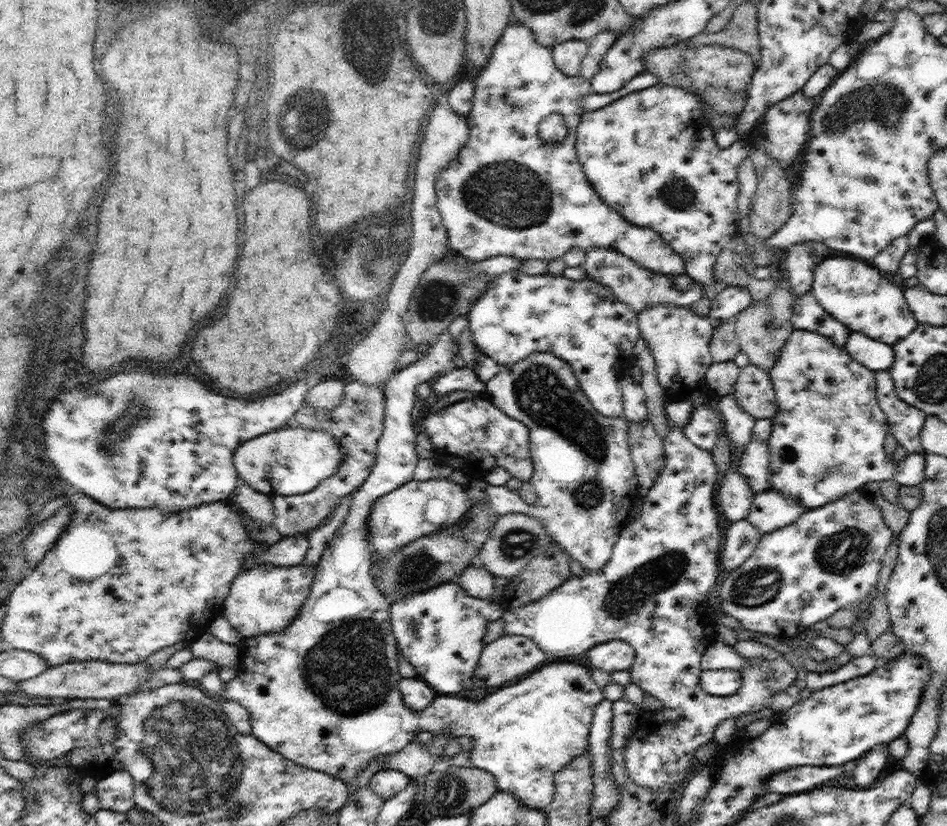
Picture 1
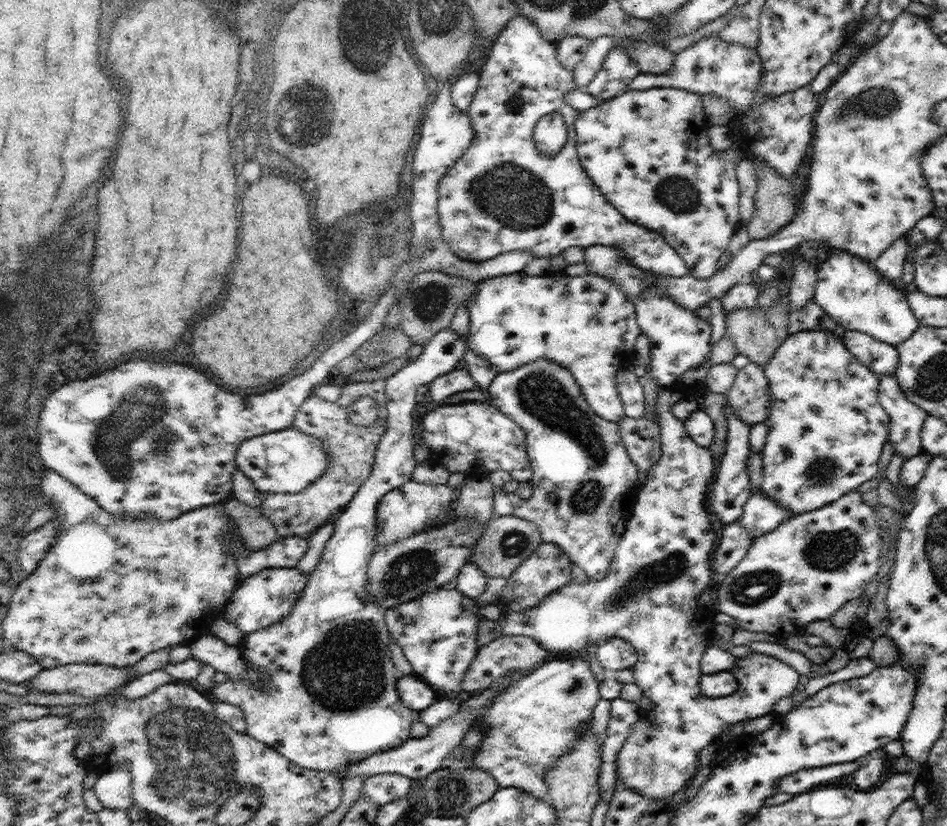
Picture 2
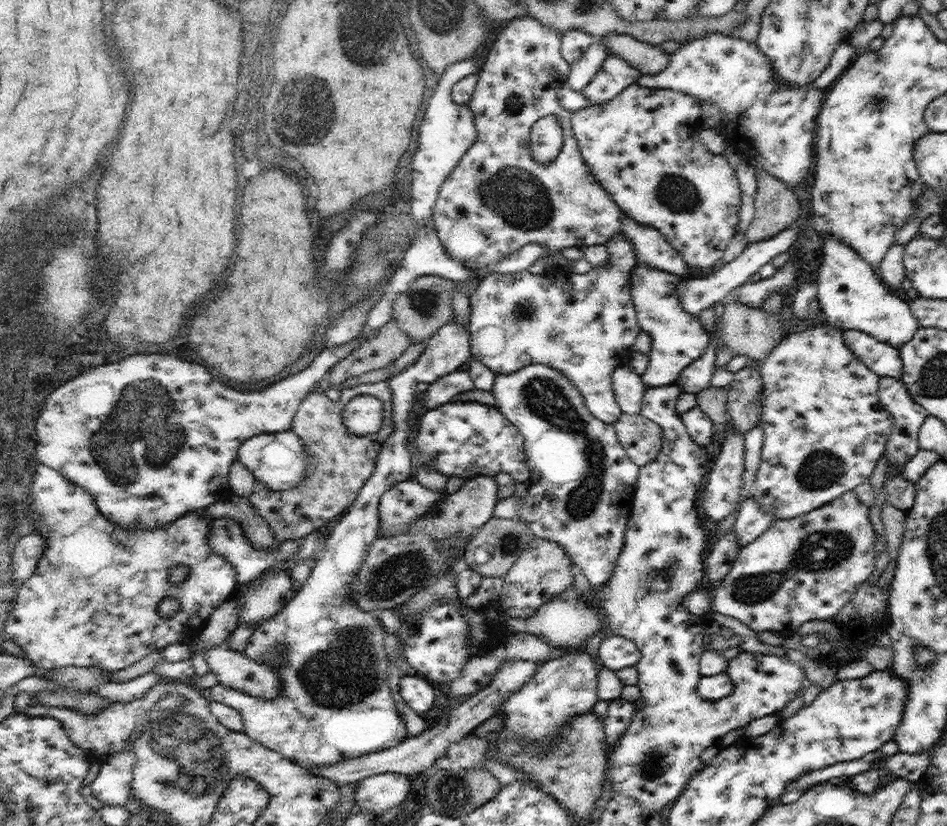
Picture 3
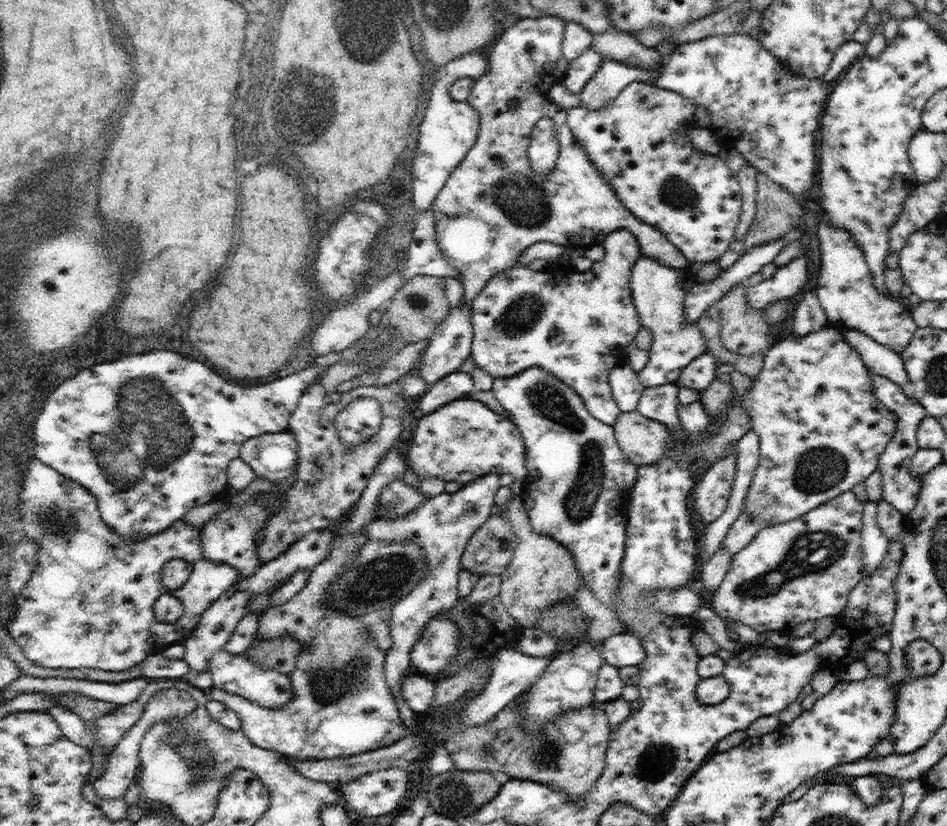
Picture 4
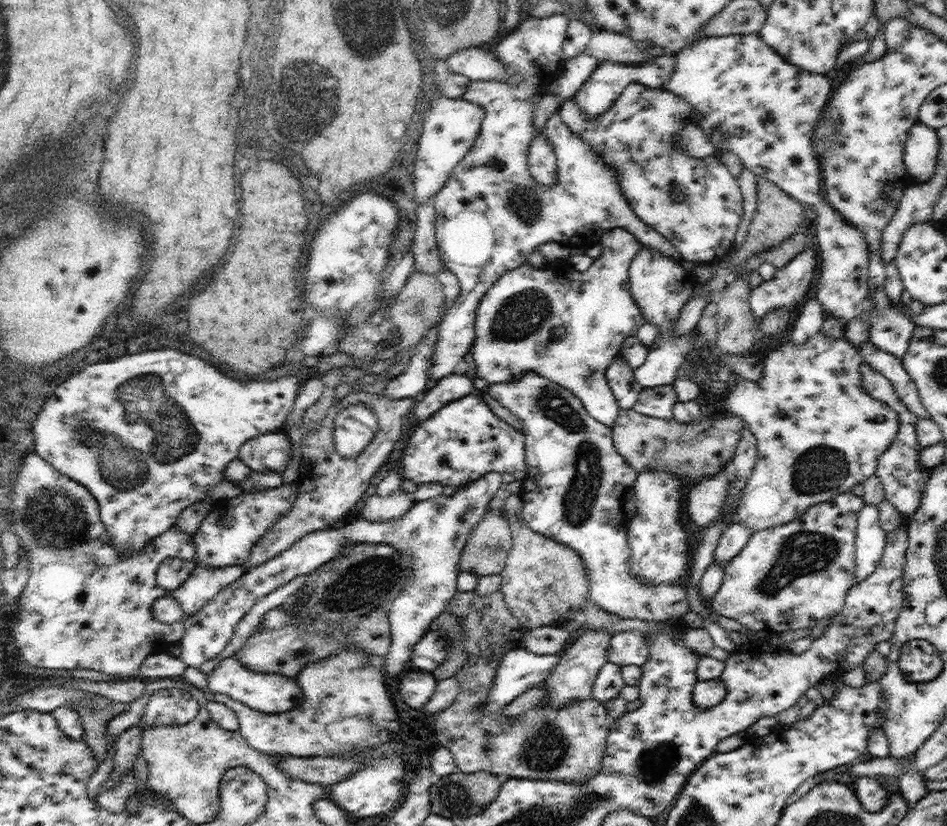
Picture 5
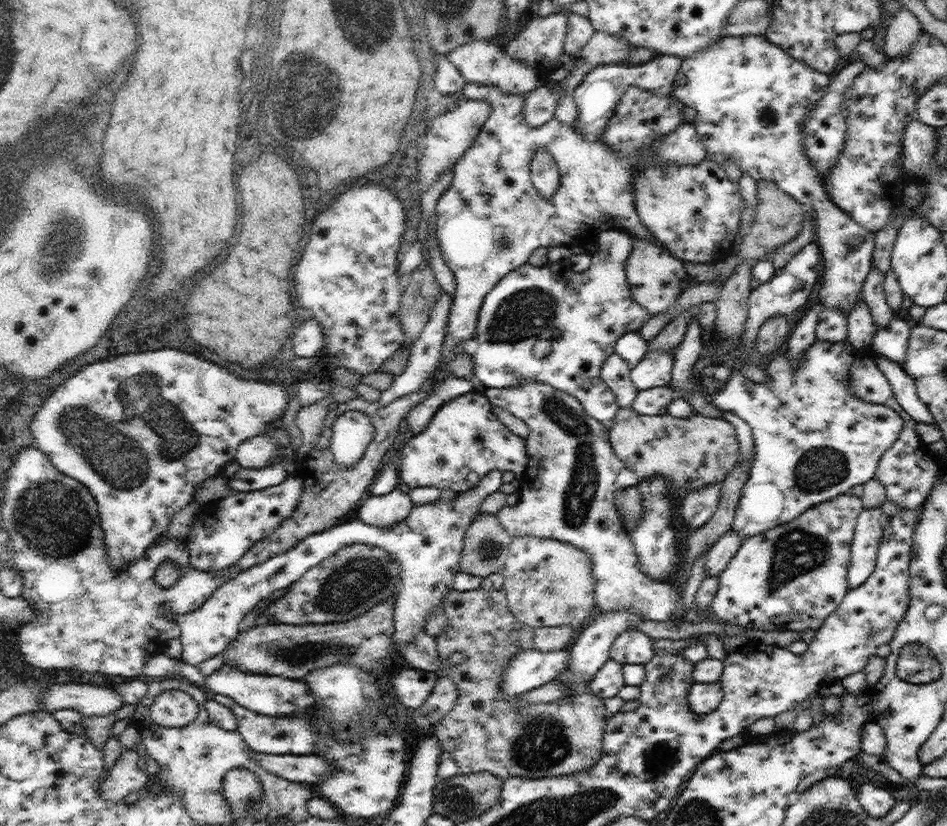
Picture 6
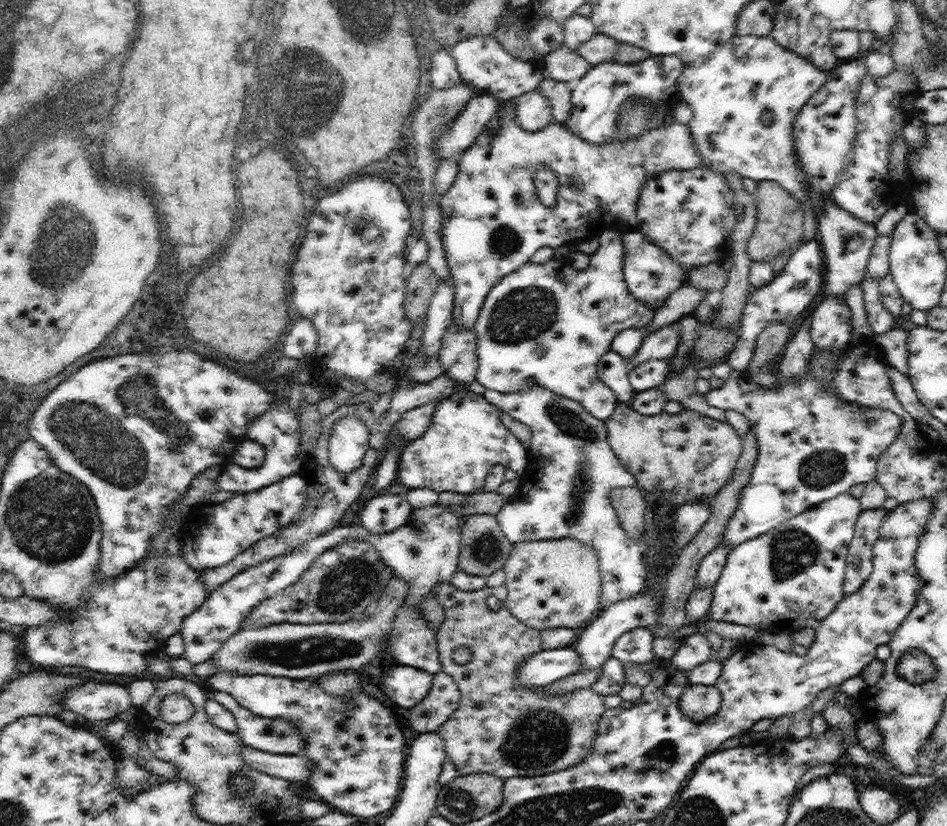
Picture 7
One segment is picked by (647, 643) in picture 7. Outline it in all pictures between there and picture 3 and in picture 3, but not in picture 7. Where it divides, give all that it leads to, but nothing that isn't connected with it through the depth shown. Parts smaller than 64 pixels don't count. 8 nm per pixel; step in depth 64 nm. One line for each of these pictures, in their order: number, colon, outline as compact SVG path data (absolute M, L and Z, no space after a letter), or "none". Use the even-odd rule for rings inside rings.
3: M609 636L601 642L599 650L597 650L597 658L601 660L603 666L615 670L627 668L627 666L635 666L641 658L641 652L637 650L637 646L623 636Z
4: M613 634L601 642L601 656L605 664L617 668L639 666L645 660L645 650L635 634Z
5: M633 632L613 634L607 650L607 660L619 666L643 666L649 660L649 646L645 636Z
6: M621 632L609 648L609 660L619 664L647 664L653 658L653 640L643 632Z

